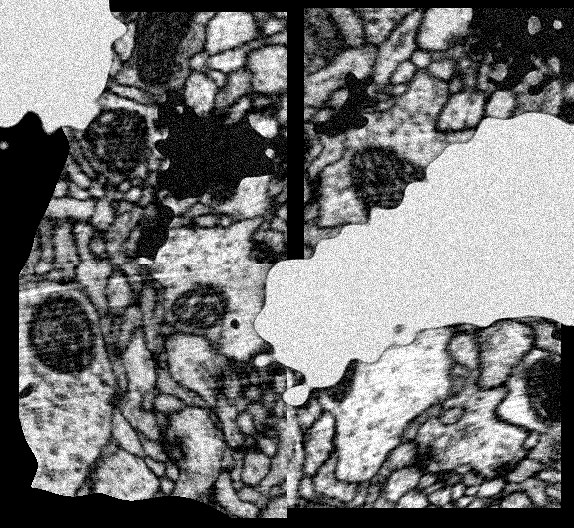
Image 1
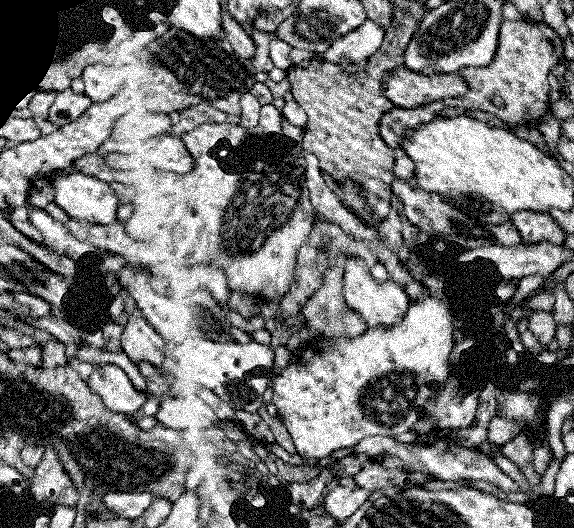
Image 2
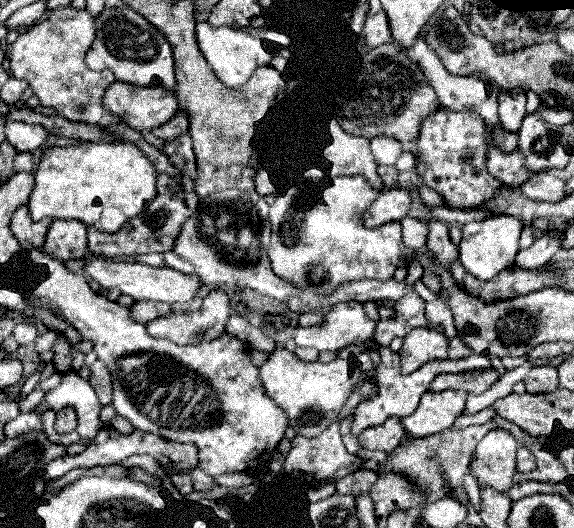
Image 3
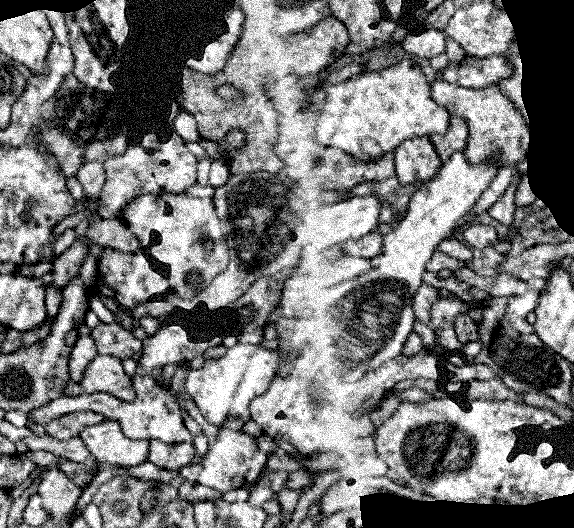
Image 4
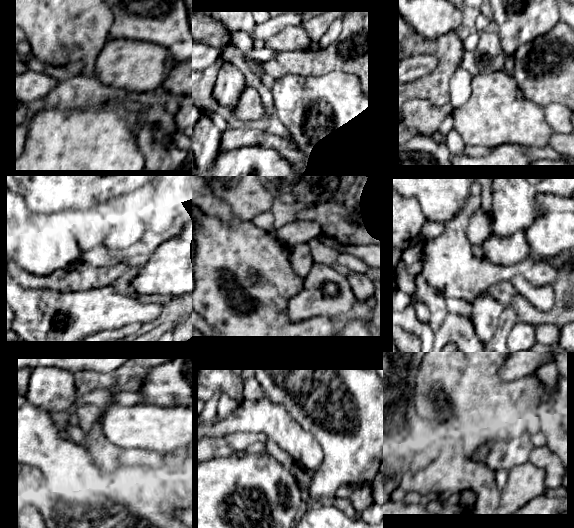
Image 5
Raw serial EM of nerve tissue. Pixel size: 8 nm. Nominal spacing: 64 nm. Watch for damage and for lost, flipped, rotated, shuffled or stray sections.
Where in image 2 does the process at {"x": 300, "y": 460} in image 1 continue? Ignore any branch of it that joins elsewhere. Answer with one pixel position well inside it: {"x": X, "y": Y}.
{"x": 516, "y": 263}

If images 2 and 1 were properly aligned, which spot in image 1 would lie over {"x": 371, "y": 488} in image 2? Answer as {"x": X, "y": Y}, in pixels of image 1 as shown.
{"x": 106, "y": 297}

